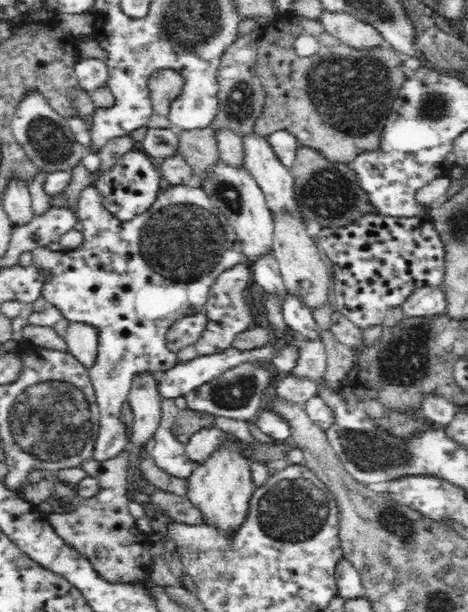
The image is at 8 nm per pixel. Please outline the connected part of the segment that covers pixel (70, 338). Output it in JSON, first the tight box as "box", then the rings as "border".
{"box":[63,322,98,368],"border":[[[71,322],[63,337],[69,352],[90,368],[97,353],[98,335],[96,335],[96,329],[86,324]]]}

